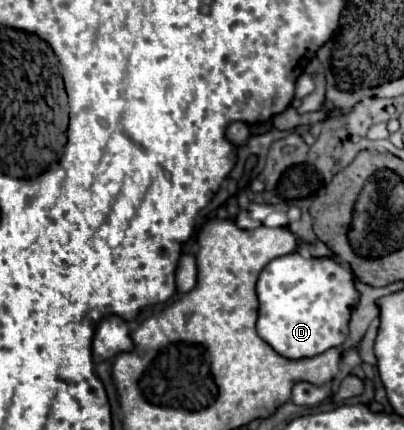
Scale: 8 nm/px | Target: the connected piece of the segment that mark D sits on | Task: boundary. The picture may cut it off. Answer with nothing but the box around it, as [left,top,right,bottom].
[257,251,359,359]

